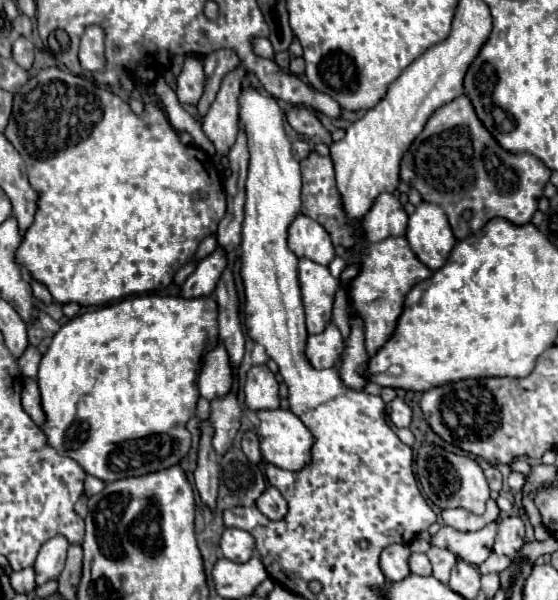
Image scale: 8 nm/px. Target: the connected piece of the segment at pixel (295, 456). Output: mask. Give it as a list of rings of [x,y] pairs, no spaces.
[[[282,408],[258,410],[256,416],[260,420],[256,434],[260,440],[260,450],[262,450],[264,460],[278,466],[278,468],[284,468],[284,470],[304,468],[308,458],[310,458],[310,448],[312,448],[314,438],[310,434],[310,430],[302,424],[302,420],[296,414],[292,414],[290,410],[282,410]]]

